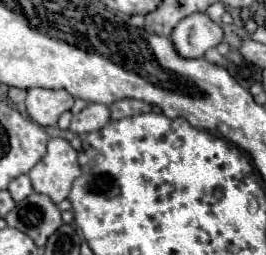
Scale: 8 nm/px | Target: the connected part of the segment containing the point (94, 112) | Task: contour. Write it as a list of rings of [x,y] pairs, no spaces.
[[[91,103],[81,113],[73,115],[69,131],[83,135],[83,133],[99,131],[107,123],[109,123],[109,107],[101,105],[101,103]]]

